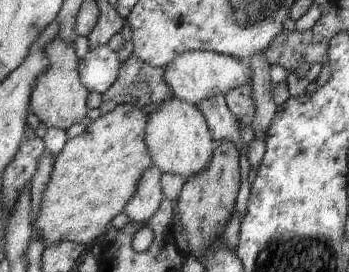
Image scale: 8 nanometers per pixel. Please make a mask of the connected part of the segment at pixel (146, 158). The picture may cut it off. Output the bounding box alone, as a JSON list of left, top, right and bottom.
[34,104,153,247]

